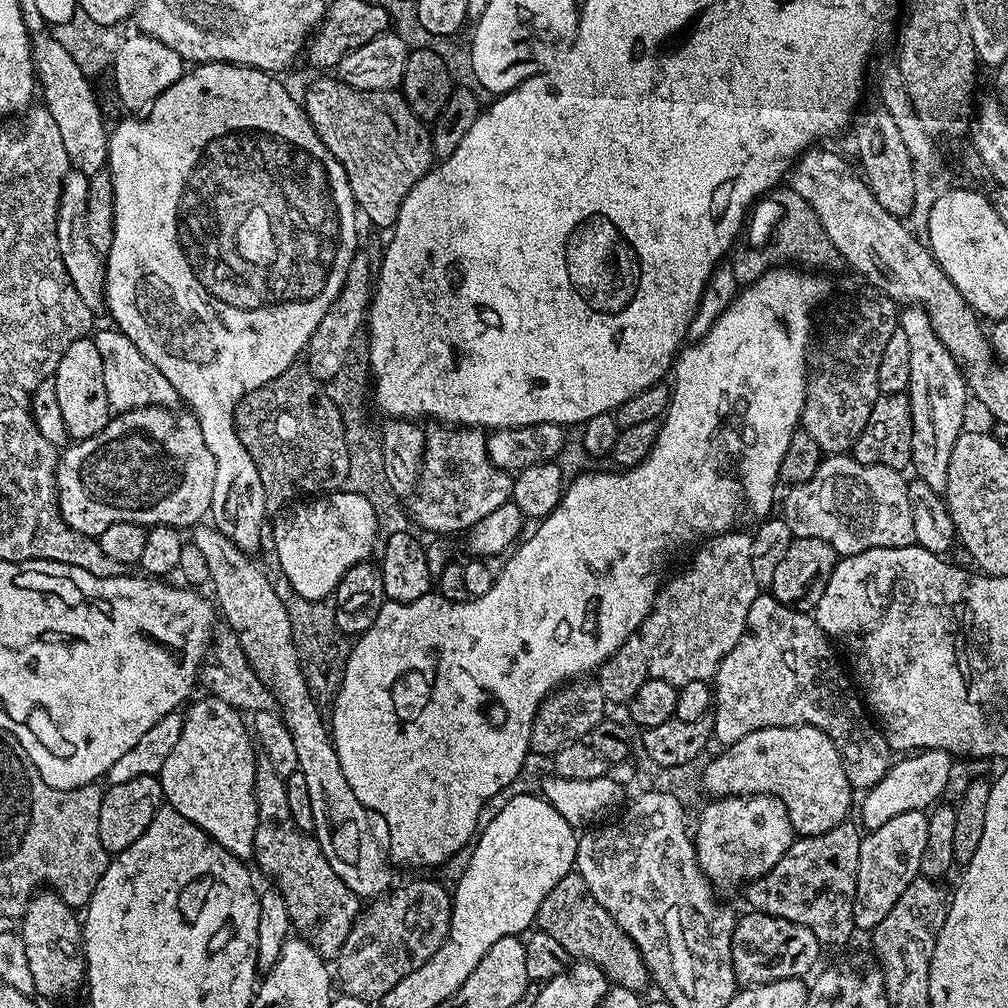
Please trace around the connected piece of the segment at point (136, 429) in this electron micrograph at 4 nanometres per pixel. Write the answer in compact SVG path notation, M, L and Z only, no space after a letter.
M135 408L129 412L122 412L113 415L108 421L108 425L98 434L94 434L85 440L77 440L69 443L67 447L59 453L56 462L56 502L60 506L60 519L65 520L67 524L78 534L98 538L106 526L114 526L114 522L134 522L145 526L155 526L165 524L171 528L181 530L191 529L193 526L201 523L212 511L212 499L214 498L214 454L210 454L209 447L206 446L206 438L202 438L202 426L196 421L196 417L191 411L173 410L170 408Z

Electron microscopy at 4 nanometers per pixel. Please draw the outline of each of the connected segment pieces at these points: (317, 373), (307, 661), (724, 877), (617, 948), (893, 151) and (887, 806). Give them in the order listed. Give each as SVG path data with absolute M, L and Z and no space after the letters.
M358 250L354 258L351 259L350 267L346 274L346 282L343 283L338 298L334 300L327 313L323 315L306 349L308 369L311 370L317 380L329 382L349 363L348 356L354 340L359 330L361 333L366 322L373 284L374 262L373 260L371 262L364 250Z
M283 574L273 575L272 585L278 594L278 598L284 603L286 614L290 618L290 630L294 638L294 646L298 650L298 658L310 694L317 704L327 705L335 700L336 691L340 689L350 651L349 637L344 635L344 631L341 630L336 621L335 603L331 599L307 600L302 598L294 590L294 586L290 586L290 582Z
M726 796L708 803L700 814L693 843L704 877L717 889L744 886L765 876L796 839L789 812L776 796Z
M573 870L542 898L542 906L538 906L535 927L539 931L550 934L550 938L555 938L558 946L568 952L569 957L580 962L596 964L607 974L609 981L615 987L634 990L638 993L645 991L644 987L649 987L650 977L648 967L644 961L644 955L638 950L638 946L632 944L632 940L602 910L598 898L590 894L586 882L582 882L579 872Z
M882 106L875 107L864 112L863 110L859 111L853 117L852 131L854 130L856 136L854 142L860 164L864 167L862 176L868 188L874 194L874 198L878 199L878 202L881 203L884 210L895 216L906 218L909 217L912 204L914 204L915 178L918 175L916 165L910 158L909 151L906 145L904 145L903 139L900 137L898 126L895 125L894 118L890 116L890 112Z
M937 748L920 750L915 754L908 754L897 759L888 769L888 773L873 788L863 793L864 801L861 804L859 801L858 804L861 820L859 823L865 829L871 830L882 826L885 822L890 822L890 818L898 814L924 812L931 809L948 788L948 779L952 776L952 764L954 764L953 757Z

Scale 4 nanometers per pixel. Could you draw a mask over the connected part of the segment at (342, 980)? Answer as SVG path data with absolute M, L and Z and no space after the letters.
M412 880L401 888L393 887L387 894L373 899L369 904L372 905L369 908L367 905L361 911L355 926L340 947L340 955L335 957L334 980L345 996L380 1002L387 992L402 982L402 978L406 978L406 974L414 974L414 970L430 962L430 958L434 958L434 954L448 939L452 921L452 892L444 889L436 880Z

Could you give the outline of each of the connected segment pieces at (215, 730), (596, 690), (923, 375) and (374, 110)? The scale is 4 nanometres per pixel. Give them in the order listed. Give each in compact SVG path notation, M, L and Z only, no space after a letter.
M202 696L201 700L193 699L187 705L182 735L178 738L174 751L170 753L170 758L166 758L162 765L158 779L167 807L178 810L182 818L194 822L194 826L198 826L209 838L218 842L218 846L222 846L238 859L247 861L254 850L254 830L258 826L258 806L254 798L258 752L254 747L249 725L243 720L245 717L216 696Z
M577 678L560 685L551 692L538 706L534 714L534 726L530 726L529 749L540 756L555 757L558 750L567 744L583 741L598 726L598 722L606 719L606 701L602 694L602 686L596 678Z
M919 306L905 307L899 313L898 328L906 334L910 345L910 382L906 395L912 419L911 467L916 468L915 475L926 482L926 486L943 493L954 442L958 442L960 433L966 428L964 407L970 401L968 381L961 365L952 357L950 350L942 346L942 338L938 338L938 334L934 332L928 309Z
M339 78L332 80L316 80L302 96L304 113L310 118L318 138L342 162L346 170L346 178L350 182L350 190L354 194L357 209L376 228L391 229L396 223L402 202L406 194L422 179L434 164L432 150L432 133L429 125L417 116L403 95L396 90L367 92L343 84Z

